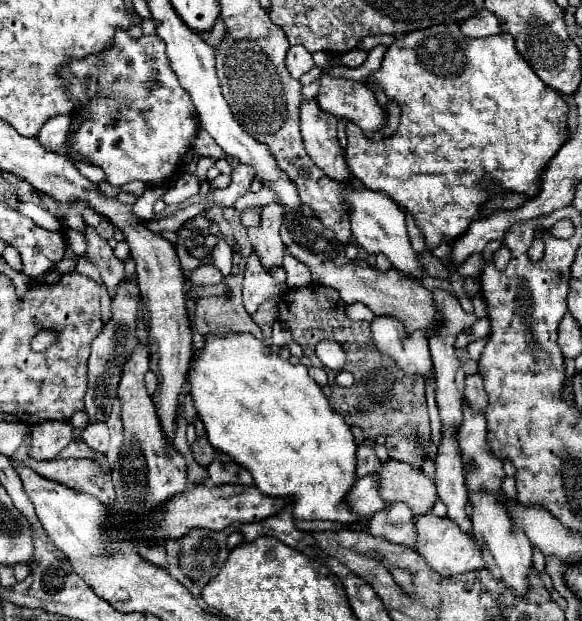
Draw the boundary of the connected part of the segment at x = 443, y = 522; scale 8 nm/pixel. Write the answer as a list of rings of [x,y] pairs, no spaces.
[[[431,513],[419,515],[415,517],[415,531],[417,531],[415,551],[419,551],[419,555],[423,555],[427,565],[439,575],[457,575],[485,567],[477,541],[471,535],[463,533],[451,519],[435,517]]]

